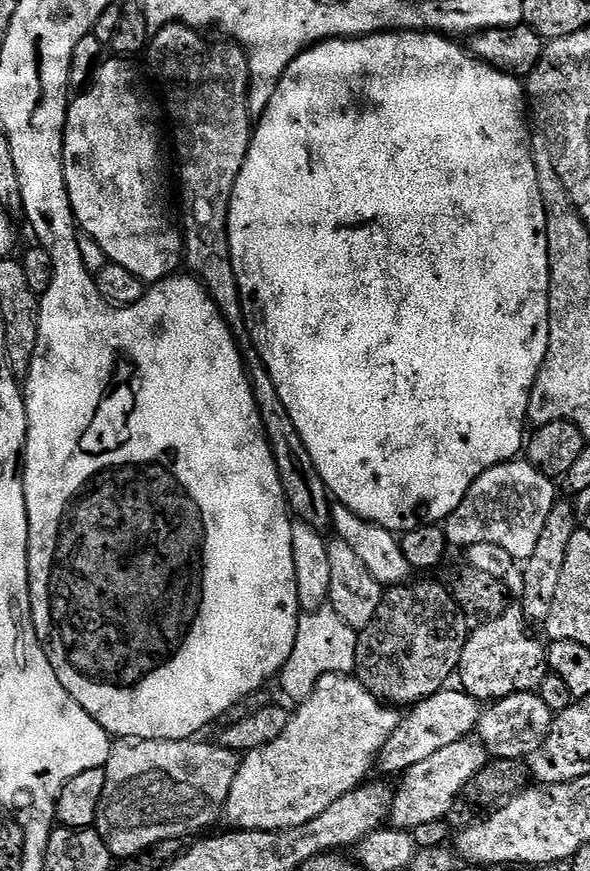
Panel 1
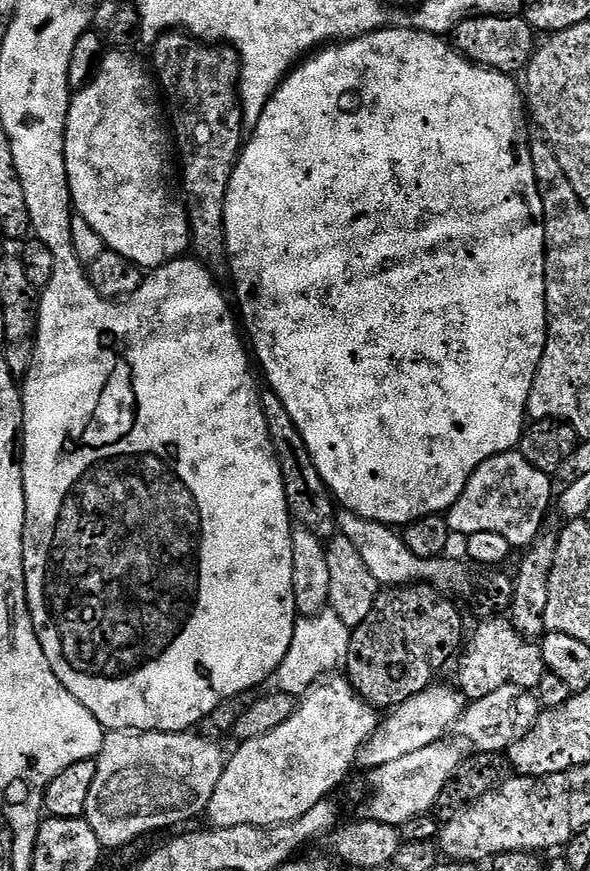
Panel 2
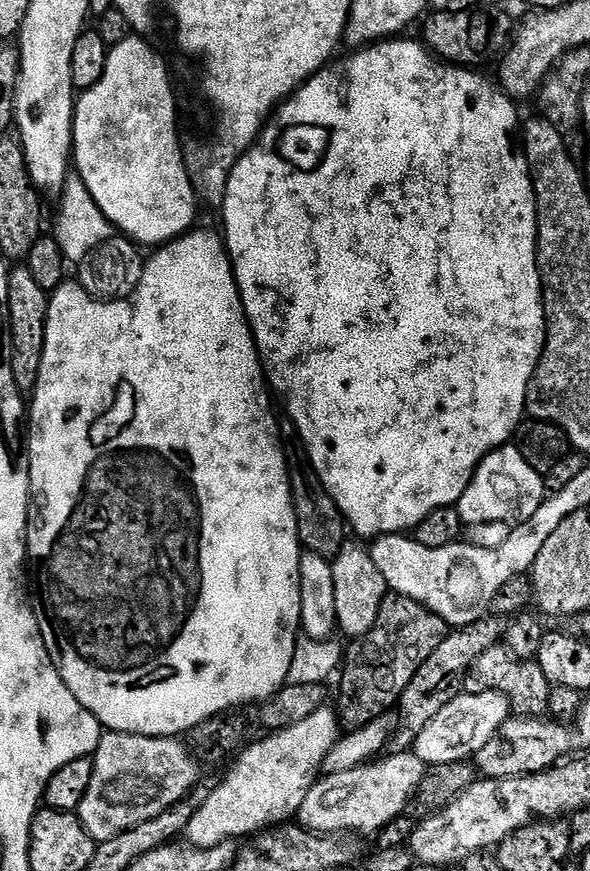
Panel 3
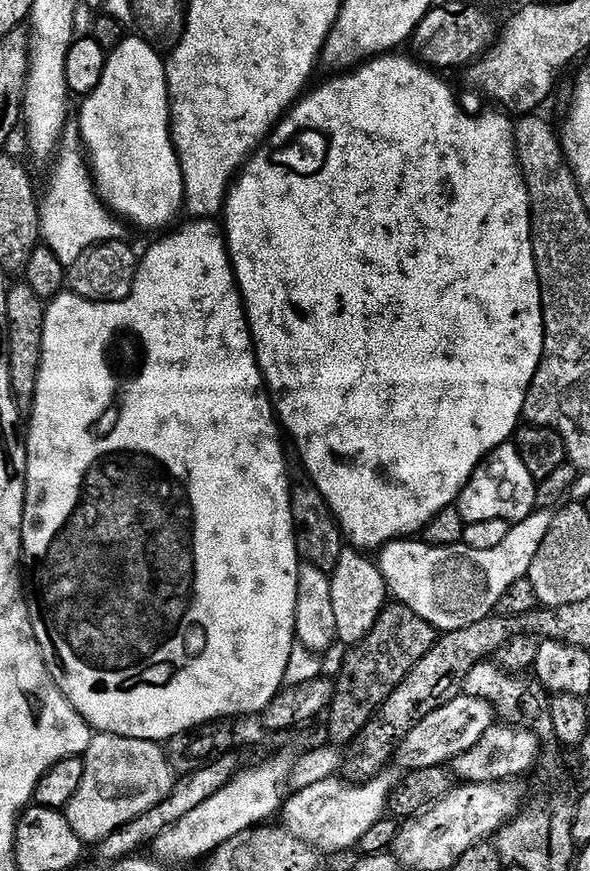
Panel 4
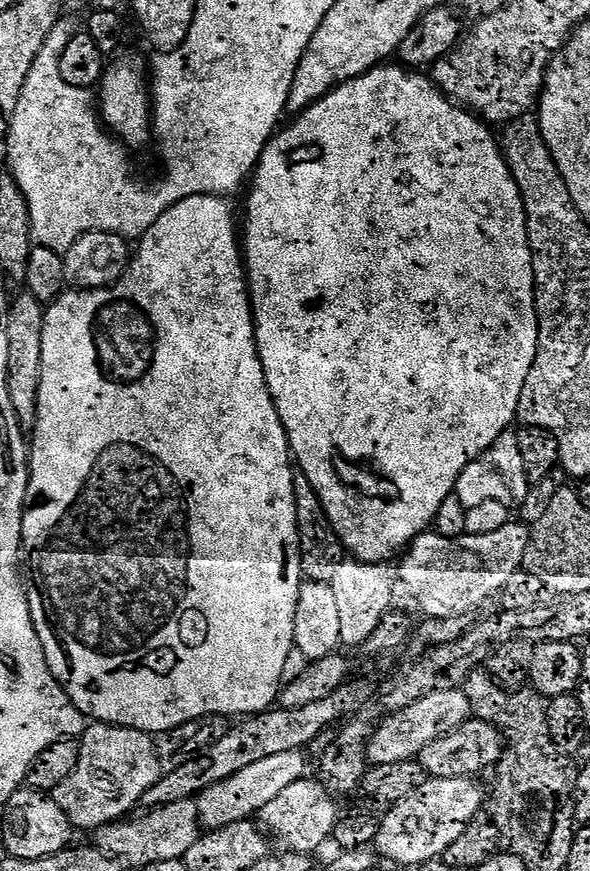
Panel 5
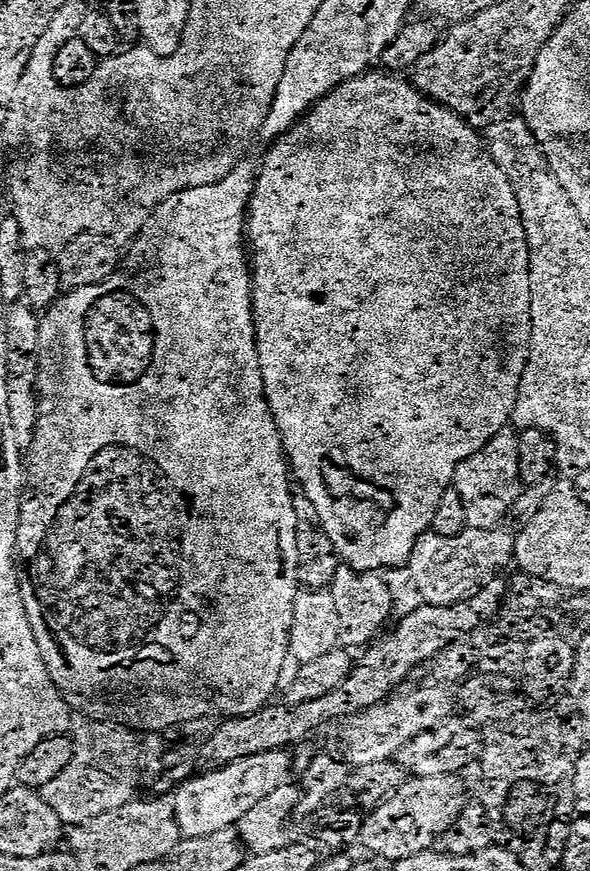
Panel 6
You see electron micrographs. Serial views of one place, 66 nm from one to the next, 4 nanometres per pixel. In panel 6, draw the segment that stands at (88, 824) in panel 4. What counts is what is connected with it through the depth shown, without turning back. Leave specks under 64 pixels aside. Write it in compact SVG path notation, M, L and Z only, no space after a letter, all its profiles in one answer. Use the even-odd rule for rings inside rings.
M99 718L84 723L88 724L77 727L74 732L74 758L70 758L70 766L38 789L66 826L90 822L98 814L110 814L110 810L126 806L137 795L136 783L142 780L138 736L131 727Z

